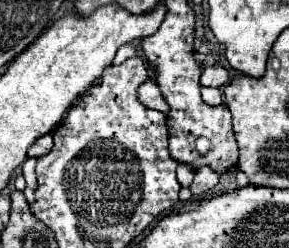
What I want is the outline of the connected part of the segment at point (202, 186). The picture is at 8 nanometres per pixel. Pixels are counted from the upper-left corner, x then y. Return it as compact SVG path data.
M202 166L196 170L196 176L194 176L194 182L190 184L190 190L192 190L192 196L202 196L206 194L208 190L212 190L216 184L218 184L220 176L214 174L212 168L208 166Z

